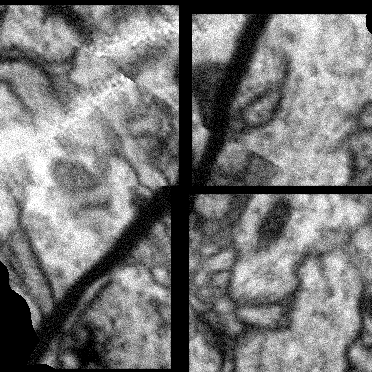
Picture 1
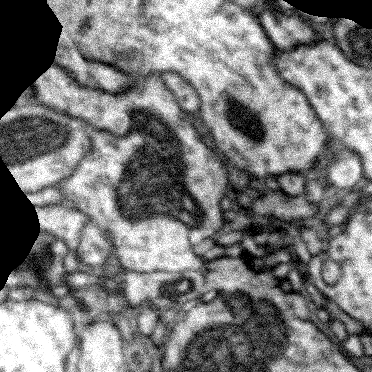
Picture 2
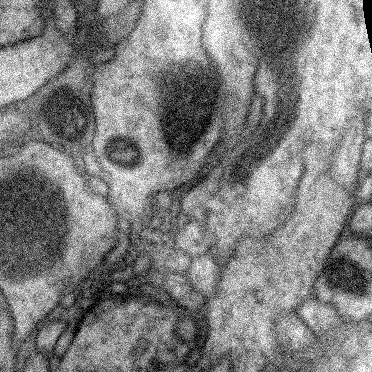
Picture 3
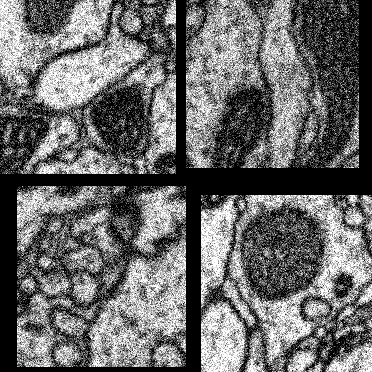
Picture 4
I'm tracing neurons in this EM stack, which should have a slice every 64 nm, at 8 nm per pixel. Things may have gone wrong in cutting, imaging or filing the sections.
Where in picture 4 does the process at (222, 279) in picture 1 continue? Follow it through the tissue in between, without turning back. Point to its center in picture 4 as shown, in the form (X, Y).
(53, 284)

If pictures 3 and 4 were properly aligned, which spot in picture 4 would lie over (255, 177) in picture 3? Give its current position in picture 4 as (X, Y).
(146, 208)

